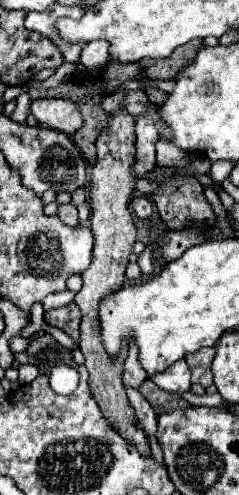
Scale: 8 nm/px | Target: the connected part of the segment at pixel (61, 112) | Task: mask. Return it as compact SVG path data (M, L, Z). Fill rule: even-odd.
M39 98L31 102L31 114L37 118L41 126L55 128L73 136L77 128L81 128L83 120L77 106L65 98Z

